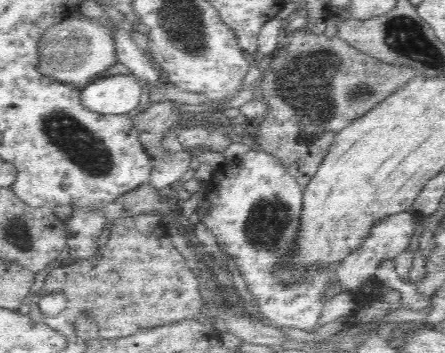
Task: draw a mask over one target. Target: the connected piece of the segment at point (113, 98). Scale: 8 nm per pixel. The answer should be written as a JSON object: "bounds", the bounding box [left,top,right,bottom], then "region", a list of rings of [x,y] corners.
{"bounds":[80,74,145,114],"region":[[[133,74],[97,78],[80,87],[83,107],[100,114],[131,114],[145,100],[145,87]]]}

